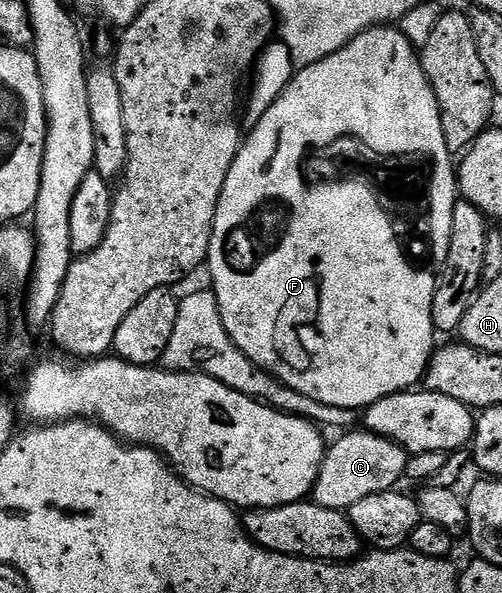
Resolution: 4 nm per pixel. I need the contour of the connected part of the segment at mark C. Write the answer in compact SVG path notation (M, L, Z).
M354 428L343 433L327 449L322 467L312 491L312 500L324 508L349 512L352 504L376 492L388 492L406 478L406 450L391 438L372 434L365 428Z

